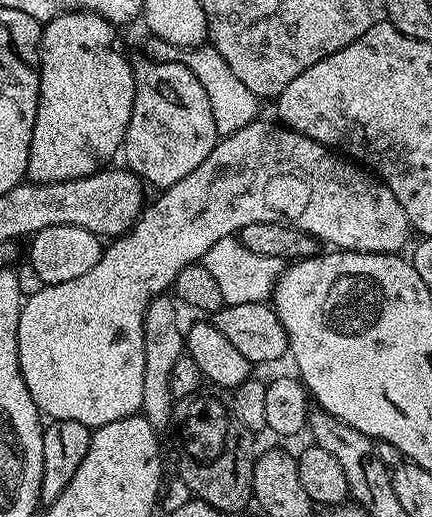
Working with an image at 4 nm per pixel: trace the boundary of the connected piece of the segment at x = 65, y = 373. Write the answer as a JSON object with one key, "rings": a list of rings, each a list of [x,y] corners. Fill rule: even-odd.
{"rings":[[[256,119],[250,121],[245,127],[241,127],[235,133],[220,136],[219,142],[209,151],[205,163],[193,167],[185,179],[177,179],[168,189],[158,194],[155,202],[148,204],[139,214],[135,224],[123,234],[114,238],[104,248],[101,259],[91,270],[85,271],[77,279],[69,279],[69,283],[57,283],[56,285],[43,285],[35,294],[28,296],[23,302],[23,310],[17,323],[17,351],[19,352],[19,366],[21,375],[25,379],[25,387],[29,387],[29,395],[33,395],[33,403],[37,403],[40,414],[48,418],[64,421],[73,419],[77,423],[85,423],[92,427],[98,427],[105,423],[113,423],[117,419],[134,417],[143,407],[143,388],[145,387],[145,311],[153,297],[166,294],[174,286],[177,275],[187,265],[202,262],[205,251],[213,247],[213,243],[221,243],[221,239],[238,234],[241,227],[249,227],[249,223],[281,223],[291,225],[295,229],[305,231],[311,237],[317,238],[324,246],[335,251],[348,253],[397,253],[402,254],[408,248],[407,236],[412,236],[413,230],[407,223],[405,211],[401,211],[401,203],[397,203],[397,195],[389,191],[384,181],[380,181],[374,173],[360,167],[354,160],[332,151],[328,146],[317,143],[297,131],[287,128],[282,123],[274,120],[263,121]]]}

